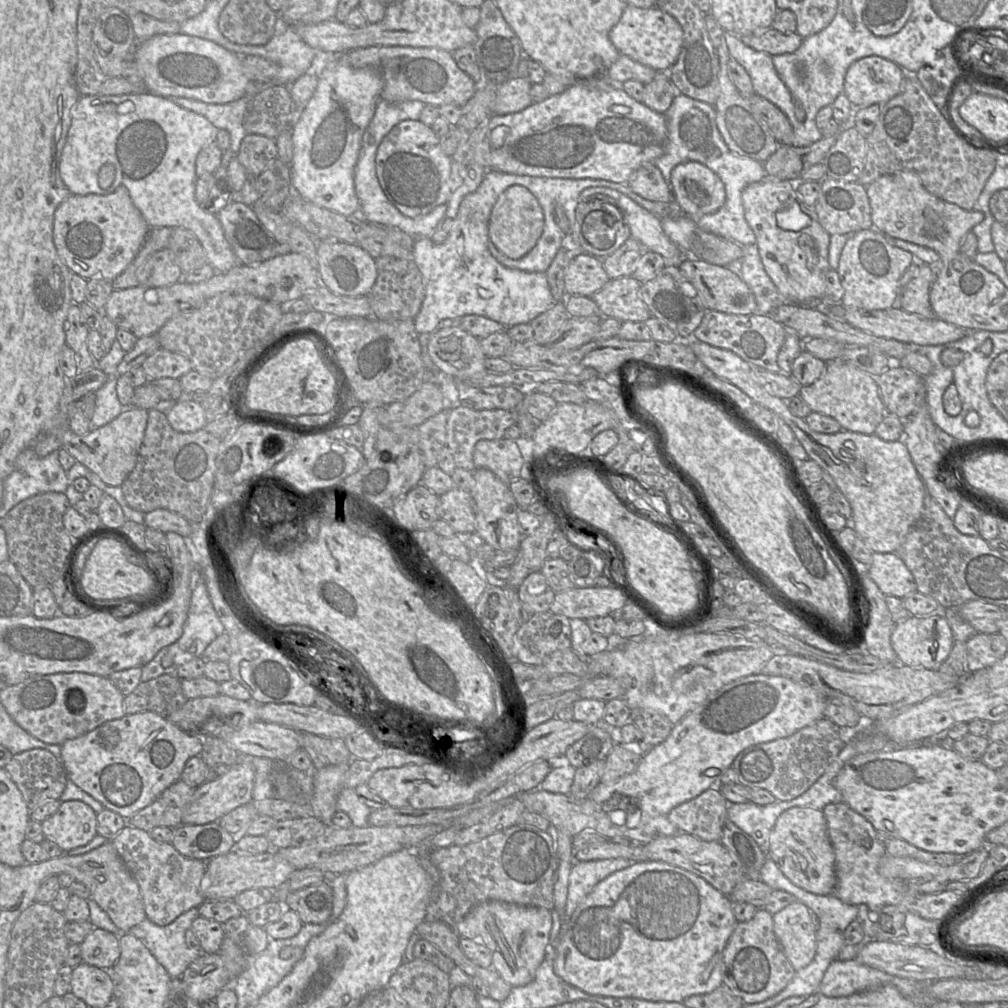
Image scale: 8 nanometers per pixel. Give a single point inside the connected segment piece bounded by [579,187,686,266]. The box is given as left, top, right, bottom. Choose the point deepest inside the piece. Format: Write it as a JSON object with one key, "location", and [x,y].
{"location":[645,227]}

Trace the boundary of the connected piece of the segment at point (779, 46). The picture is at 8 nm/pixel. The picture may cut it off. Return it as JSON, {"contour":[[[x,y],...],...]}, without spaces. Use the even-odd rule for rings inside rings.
{"contour":[[[773,28],[739,37],[747,46],[757,51],[766,52],[771,56],[793,53],[803,41],[803,38],[797,32],[784,34]]]}

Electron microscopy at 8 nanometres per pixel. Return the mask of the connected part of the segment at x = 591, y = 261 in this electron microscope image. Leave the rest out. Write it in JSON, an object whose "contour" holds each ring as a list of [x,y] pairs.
{"contour":[[[575,252],[565,271],[564,281],[566,297],[592,297],[609,283],[610,278],[601,259]]]}

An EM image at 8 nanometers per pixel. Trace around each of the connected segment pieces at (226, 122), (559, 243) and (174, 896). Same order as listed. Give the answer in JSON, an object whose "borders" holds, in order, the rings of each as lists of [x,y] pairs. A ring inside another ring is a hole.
{"borders":[[[[244,95],[226,104],[211,104],[189,98],[170,98],[177,105],[206,117],[217,129],[227,130],[230,134],[230,148],[223,152],[221,165],[228,167],[231,159],[238,153],[247,132],[243,120],[247,105],[253,96]]],[[[548,209],[545,211],[544,230],[534,248],[524,257],[514,260],[499,251],[490,241],[488,248],[492,256],[503,266],[525,272],[546,272],[557,252],[566,243],[566,238],[555,222],[552,222]]],[[[126,824],[111,842],[139,885],[146,918],[159,926],[172,923],[179,915],[206,901],[201,882],[206,861],[181,855],[169,842],[159,842],[142,829]]]]}

